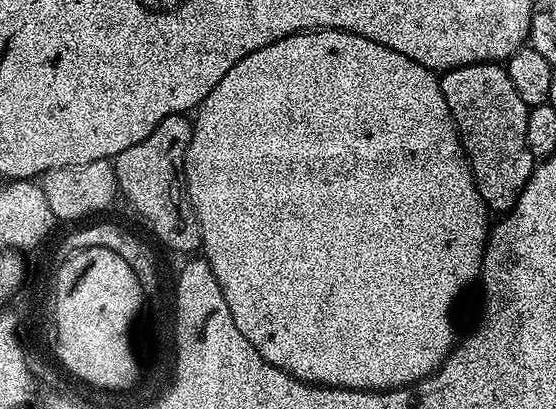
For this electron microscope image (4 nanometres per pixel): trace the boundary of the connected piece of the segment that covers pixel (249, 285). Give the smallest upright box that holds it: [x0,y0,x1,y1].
[185,29,491,391]

